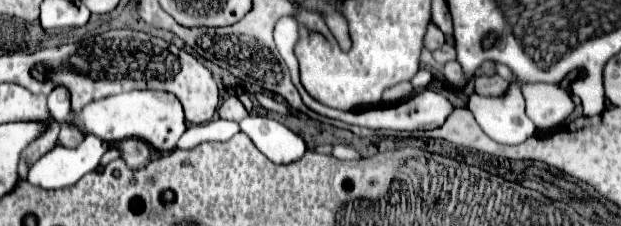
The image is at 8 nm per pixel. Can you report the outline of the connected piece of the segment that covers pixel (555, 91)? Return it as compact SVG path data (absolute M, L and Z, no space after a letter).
M528 83L522 87L526 97L526 115L538 131L550 131L562 125L574 111L570 95L550 83Z

